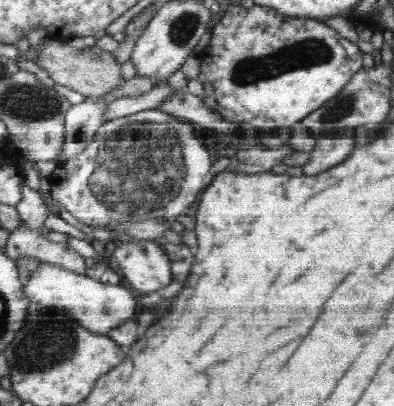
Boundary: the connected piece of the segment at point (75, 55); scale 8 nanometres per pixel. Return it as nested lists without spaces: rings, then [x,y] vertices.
[[[46,37],[46,42],[36,50],[36,58],[32,62],[52,78],[56,86],[68,86],[68,88],[80,92],[85,97],[98,97],[116,90],[116,86],[126,82],[122,76],[122,63],[112,55],[111,52],[104,51],[100,47],[92,44],[89,47],[78,47],[69,42],[60,42]]]

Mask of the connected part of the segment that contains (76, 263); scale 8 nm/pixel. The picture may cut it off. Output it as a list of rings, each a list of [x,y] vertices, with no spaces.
[[[23,183],[22,196],[23,199],[16,206],[22,225],[19,229],[12,231],[10,236],[8,236],[5,254],[7,254],[14,263],[16,263],[21,257],[34,257],[40,262],[50,262],[50,264],[62,267],[64,270],[85,275],[85,272],[87,271],[87,268],[85,267],[85,259],[80,253],[69,248],[66,242],[50,242],[43,237],[43,234],[49,230],[48,228],[45,228],[45,221],[49,216],[42,193]]]

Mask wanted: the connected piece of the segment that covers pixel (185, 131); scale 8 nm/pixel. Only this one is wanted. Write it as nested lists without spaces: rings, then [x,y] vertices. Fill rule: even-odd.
[[[158,109],[142,110],[134,114],[126,115],[120,118],[115,118],[111,121],[106,121],[96,133],[94,140],[84,148],[80,154],[75,157],[69,158],[67,161],[60,162],[56,170],[47,177],[49,185],[51,186],[49,196],[57,200],[64,208],[78,219],[80,222],[93,226],[93,228],[108,228],[112,223],[114,217],[121,220],[127,219],[165,219],[171,220],[177,216],[188,214],[192,202],[196,202],[198,192],[202,190],[202,178],[210,172],[212,160],[210,159],[211,153],[209,152],[208,143],[204,143],[194,135],[194,128],[190,126],[190,122],[176,119],[172,115],[160,111]]]

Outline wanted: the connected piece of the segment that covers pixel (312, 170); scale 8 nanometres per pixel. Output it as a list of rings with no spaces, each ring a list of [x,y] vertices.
[[[353,134],[338,135],[338,138],[316,138],[314,150],[310,152],[310,160],[302,165],[304,175],[318,174],[328,170],[340,162],[344,162],[354,150]]]

